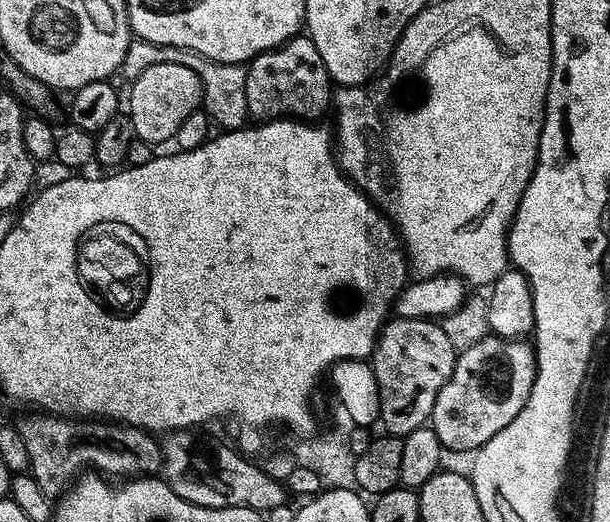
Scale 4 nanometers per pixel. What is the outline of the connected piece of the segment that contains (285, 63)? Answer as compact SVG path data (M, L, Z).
M299 33L293 35L288 41L284 41L278 47L273 47L270 51L265 51L263 55L258 55L255 59L250 60L246 67L246 88L248 89L248 113L250 119L254 121L265 121L268 119L300 119L303 121L318 121L321 120L321 115L325 113L326 107L331 106L332 103L332 80L328 69L324 69L324 60L320 57L320 52L317 51L316 45L311 41L309 35L305 33Z

